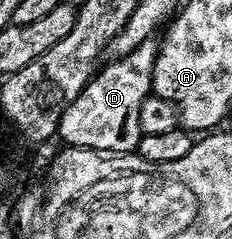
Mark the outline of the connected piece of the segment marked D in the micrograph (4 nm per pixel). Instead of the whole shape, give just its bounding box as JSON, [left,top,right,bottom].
[57,39,158,153]

